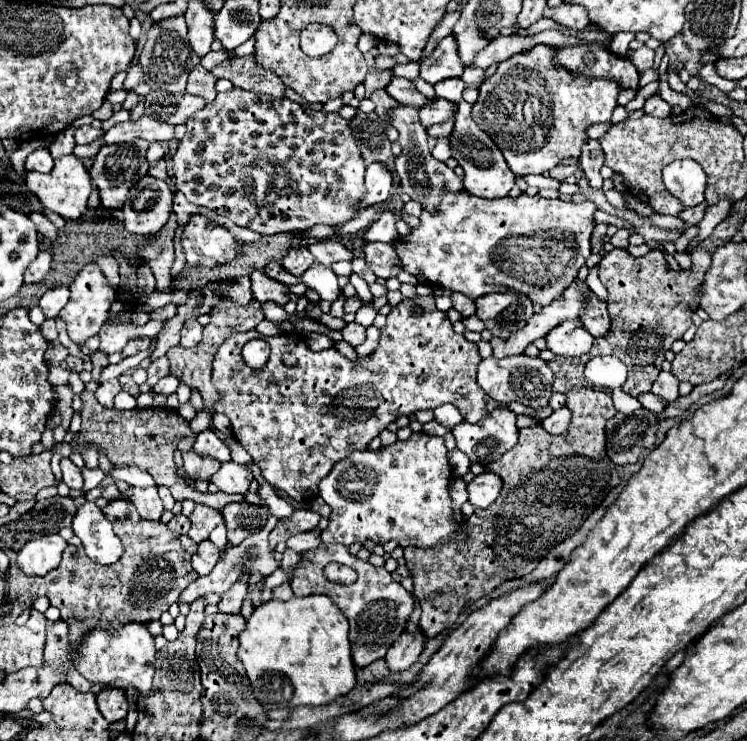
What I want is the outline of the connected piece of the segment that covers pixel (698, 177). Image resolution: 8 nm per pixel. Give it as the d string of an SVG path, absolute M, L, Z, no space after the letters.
M681 159L681 165L667 165L662 171L662 180L671 195L679 195L685 207L695 207L705 201L703 191L707 185L707 175L699 163L691 159Z

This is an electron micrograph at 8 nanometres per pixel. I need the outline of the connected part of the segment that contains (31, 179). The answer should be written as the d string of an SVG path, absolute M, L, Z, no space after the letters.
M65 155L55 161L55 167L51 173L27 173L25 175L27 189L41 201L43 207L55 211L63 219L81 219L87 211L87 199L93 191L89 171L75 155Z

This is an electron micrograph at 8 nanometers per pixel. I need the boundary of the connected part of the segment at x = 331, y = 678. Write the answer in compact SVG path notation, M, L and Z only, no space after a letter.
M325 595L291 597L289 601L271 599L259 605L247 619L247 627L239 633L239 661L243 663L255 699L265 709L285 709L297 705L327 705L337 697L347 695L355 687L355 665L347 639L349 623L343 611Z

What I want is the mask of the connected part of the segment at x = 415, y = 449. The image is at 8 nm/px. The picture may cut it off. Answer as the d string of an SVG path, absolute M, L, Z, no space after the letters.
M413 433L407 441L395 441L393 445L381 447L379 451L353 451L347 459L335 463L331 473L319 483L319 495L331 507L329 527L321 531L321 541L341 543L345 547L353 543L385 543L395 539L401 547L431 547L447 543L453 533L461 529L461 523L453 523L451 497L449 497L451 465L447 461L447 449L443 437L427 433Z

